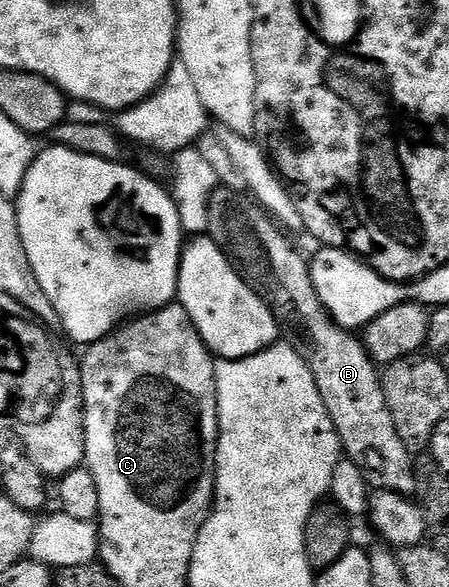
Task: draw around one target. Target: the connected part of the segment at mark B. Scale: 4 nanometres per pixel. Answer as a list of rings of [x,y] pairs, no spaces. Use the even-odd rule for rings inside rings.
[[[241,190],[214,191],[208,237],[225,252],[241,278],[266,301],[281,333],[291,338],[287,339],[308,364],[338,430],[345,457],[358,465],[373,489],[413,495],[418,488],[415,455],[400,440],[396,424],[392,424],[379,367],[371,360],[363,339],[334,322],[318,295],[311,263],[309,266],[302,259],[301,252],[285,236],[283,227],[253,197]]]

